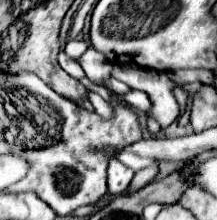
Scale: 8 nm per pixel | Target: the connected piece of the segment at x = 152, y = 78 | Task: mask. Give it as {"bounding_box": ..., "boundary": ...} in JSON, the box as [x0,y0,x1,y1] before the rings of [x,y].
{"bounding_box":[112,65,180,129],"boundary":[[[114,65],[112,77],[124,81],[132,89],[140,89],[150,95],[152,109],[148,111],[148,117],[154,117],[162,129],[178,119],[180,109],[178,109],[176,97],[172,95],[172,89],[176,85],[166,77],[166,73],[142,69],[142,67],[132,67],[132,65],[128,65],[128,67]]]}

